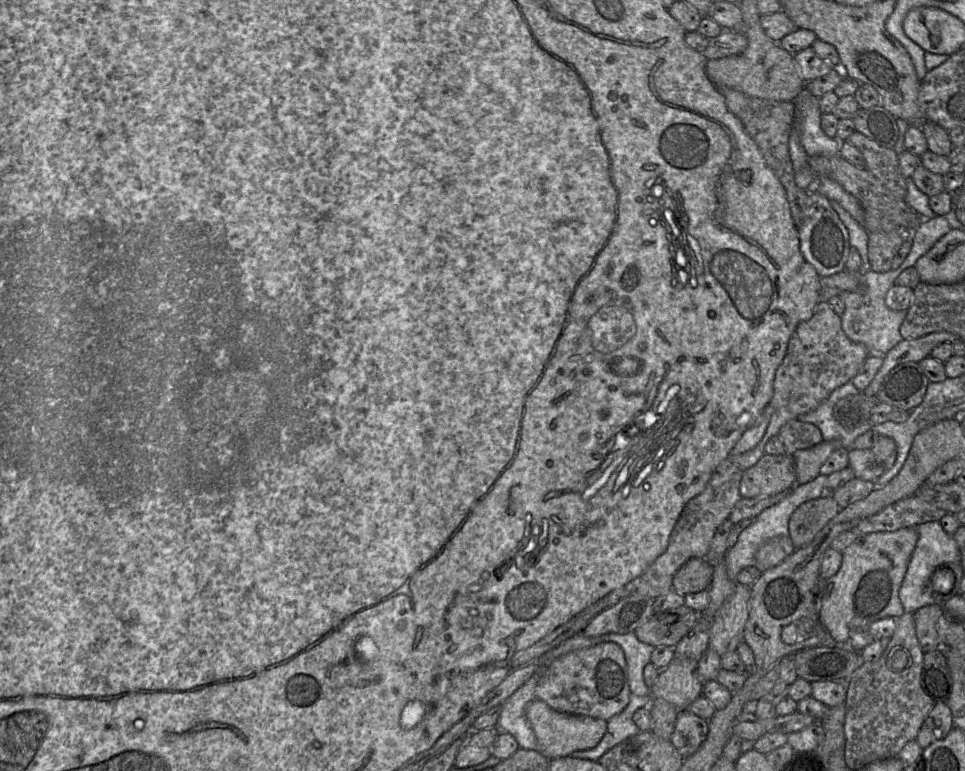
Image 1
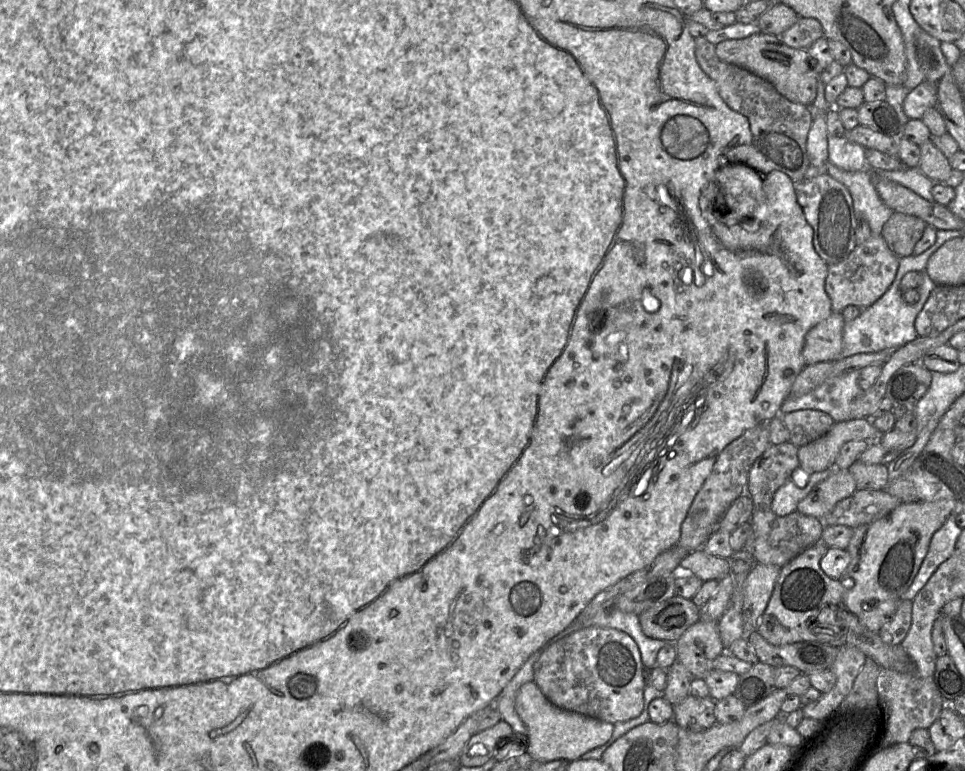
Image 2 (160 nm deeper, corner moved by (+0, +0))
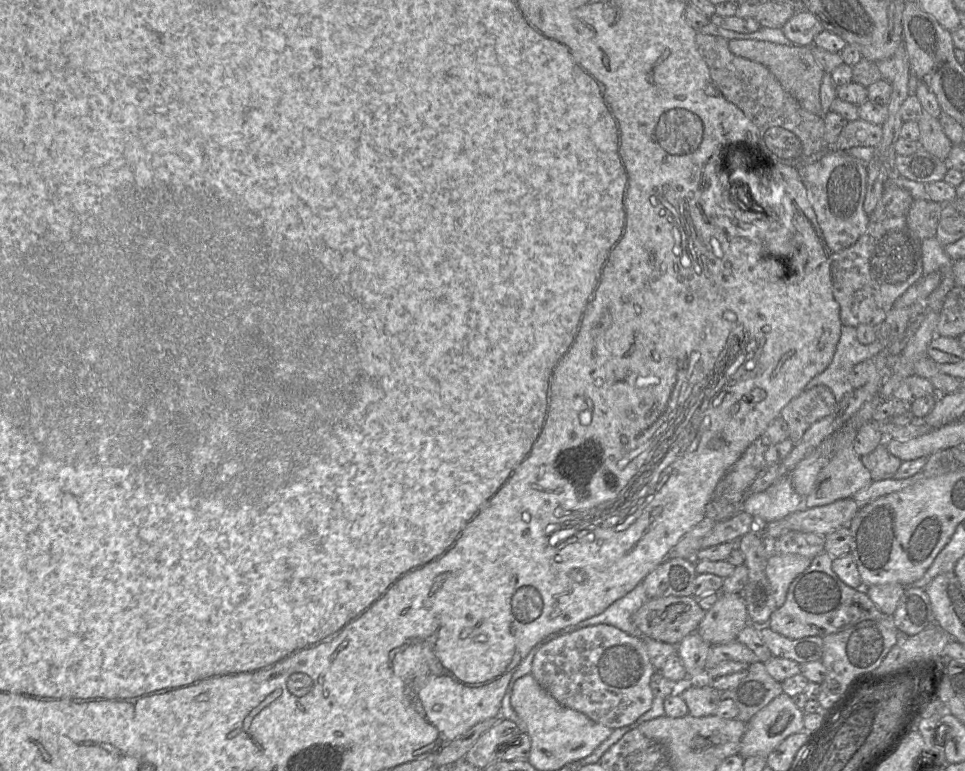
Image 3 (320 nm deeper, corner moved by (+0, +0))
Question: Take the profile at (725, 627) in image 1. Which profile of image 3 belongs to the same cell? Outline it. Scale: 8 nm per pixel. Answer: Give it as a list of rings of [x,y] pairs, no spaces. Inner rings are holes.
[[[770,554],[765,568],[769,589],[769,604],[774,608],[783,605],[790,584],[811,563],[812,558],[799,554]]]

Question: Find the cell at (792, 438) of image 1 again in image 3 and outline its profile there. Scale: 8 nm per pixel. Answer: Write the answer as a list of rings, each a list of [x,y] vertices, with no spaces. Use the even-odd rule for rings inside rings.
[[[820,385],[804,389],[782,409],[780,416],[788,424],[789,438],[797,443],[815,422],[829,416],[836,408],[832,391]]]

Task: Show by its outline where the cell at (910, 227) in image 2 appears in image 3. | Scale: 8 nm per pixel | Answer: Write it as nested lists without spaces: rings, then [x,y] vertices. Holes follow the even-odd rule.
[[[930,199],[915,200],[907,215],[911,234],[921,241],[935,237],[943,205]]]

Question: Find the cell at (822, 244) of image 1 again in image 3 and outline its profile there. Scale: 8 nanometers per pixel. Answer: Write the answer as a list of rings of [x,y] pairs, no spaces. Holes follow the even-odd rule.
[[[826,148],[822,155],[800,169],[811,206],[831,254],[853,245],[866,231],[868,214],[864,211],[867,189],[867,164],[846,151]]]

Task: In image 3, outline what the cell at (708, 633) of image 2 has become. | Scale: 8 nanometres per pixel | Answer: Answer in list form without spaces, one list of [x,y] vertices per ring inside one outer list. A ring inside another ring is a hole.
[[[739,593],[721,594],[706,611],[697,633],[710,645],[726,644],[736,640],[748,624],[746,602]]]

